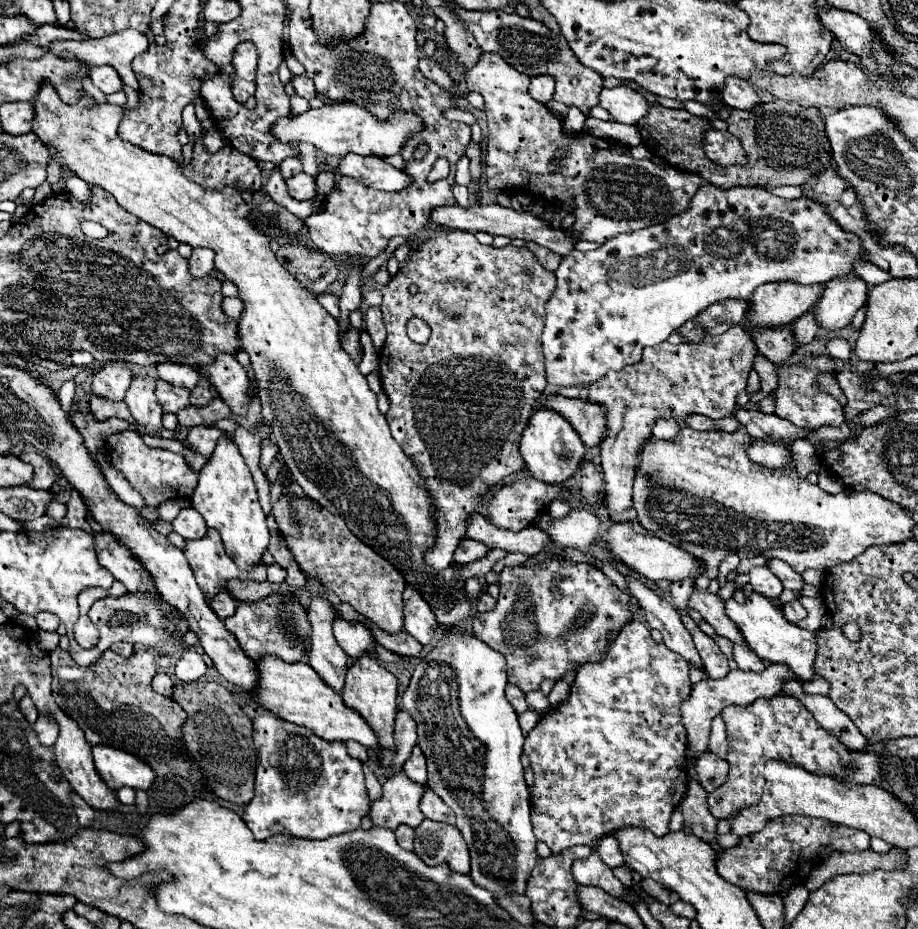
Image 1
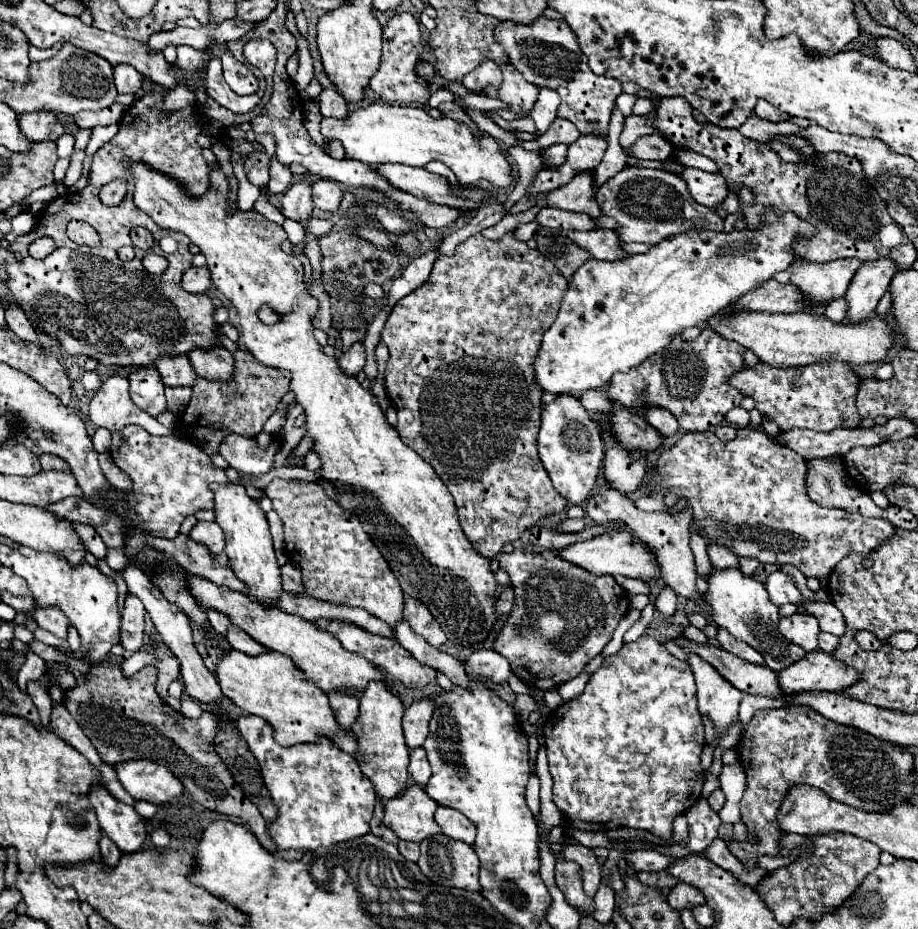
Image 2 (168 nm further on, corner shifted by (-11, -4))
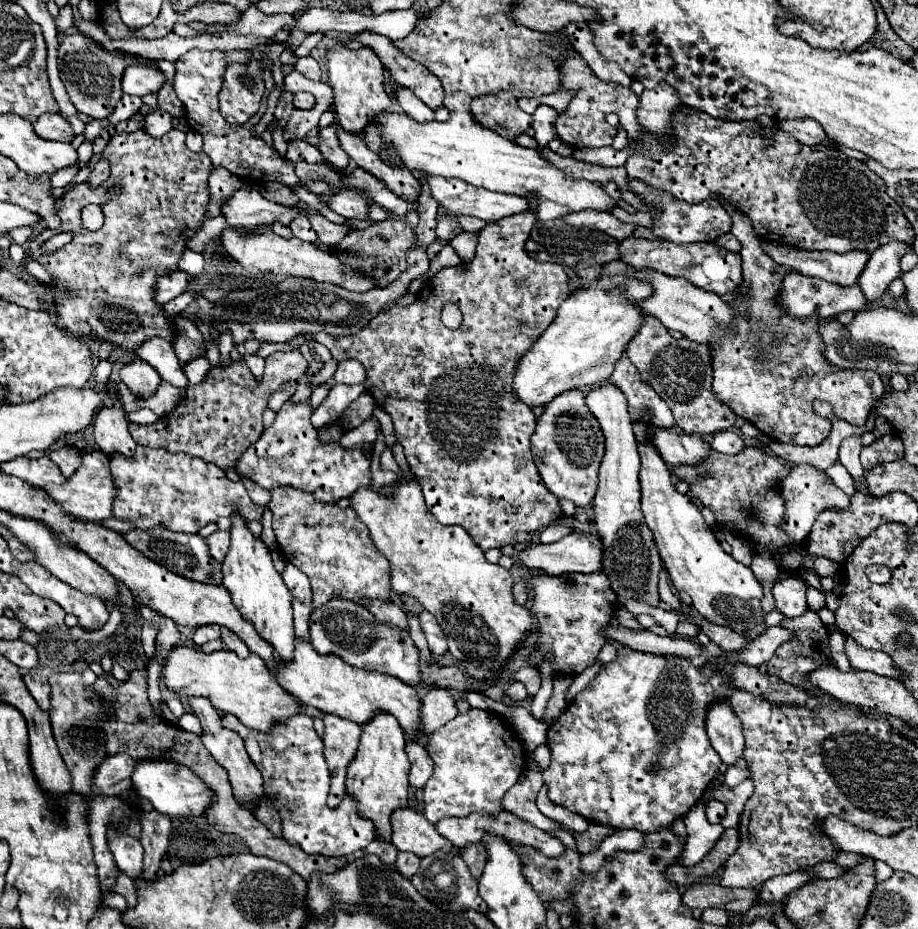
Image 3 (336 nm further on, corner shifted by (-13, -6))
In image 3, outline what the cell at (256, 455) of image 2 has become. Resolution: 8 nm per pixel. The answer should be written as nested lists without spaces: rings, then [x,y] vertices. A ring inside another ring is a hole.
[[[303,402],[299,406],[283,404],[273,426],[265,430],[261,438],[241,454],[241,458],[237,460],[237,472],[267,490],[275,486],[297,486],[299,490],[313,492],[321,502],[349,498],[349,494],[365,486],[365,482],[371,482],[371,462],[369,458],[365,458],[361,444],[353,446],[351,450],[343,450],[337,442],[321,444],[309,418],[309,402]]]

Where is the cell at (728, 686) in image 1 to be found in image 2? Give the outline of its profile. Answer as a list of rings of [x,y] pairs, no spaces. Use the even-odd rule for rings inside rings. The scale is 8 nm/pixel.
[[[811,652],[805,658],[797,660],[783,672],[779,672],[779,684],[783,692],[841,692],[851,684],[859,682],[859,672],[825,652]]]

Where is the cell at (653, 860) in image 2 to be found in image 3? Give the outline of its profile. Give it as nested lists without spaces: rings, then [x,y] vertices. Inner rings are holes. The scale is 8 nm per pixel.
[[[703,802],[693,806],[693,810],[689,810],[689,814],[685,814],[683,822],[687,824],[689,838],[687,838],[683,854],[679,856],[677,862],[683,866],[695,866],[715,846],[715,842],[721,838],[725,828],[721,824],[709,824],[709,820],[705,818]]]

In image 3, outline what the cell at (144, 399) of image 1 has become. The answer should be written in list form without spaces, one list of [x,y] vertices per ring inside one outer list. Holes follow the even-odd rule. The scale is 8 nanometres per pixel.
[[[135,360],[131,364],[125,364],[121,368],[119,376],[127,384],[127,388],[143,400],[151,398],[157,392],[159,384],[161,384],[161,378],[159,378],[157,370],[153,366],[149,366],[147,362],[143,362],[143,360]]]

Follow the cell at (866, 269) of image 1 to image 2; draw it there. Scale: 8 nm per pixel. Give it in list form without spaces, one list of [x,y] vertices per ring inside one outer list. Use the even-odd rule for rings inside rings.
[[[843,258],[843,260],[833,260],[823,264],[795,260],[791,268],[777,272],[773,278],[777,282],[791,282],[799,286],[809,302],[821,306],[835,298],[845,296],[849,282],[859,266],[861,260],[855,258]]]

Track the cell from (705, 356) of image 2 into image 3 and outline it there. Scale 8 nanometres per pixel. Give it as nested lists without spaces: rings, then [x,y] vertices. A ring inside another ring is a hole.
[[[653,316],[645,318],[645,326],[635,334],[627,346],[627,356],[641,374],[641,380],[649,384],[659,396],[665,396],[676,425],[686,434],[715,434],[735,426],[737,414],[721,402],[713,388],[713,352],[707,344],[697,344],[689,338],[675,340],[667,328]]]

